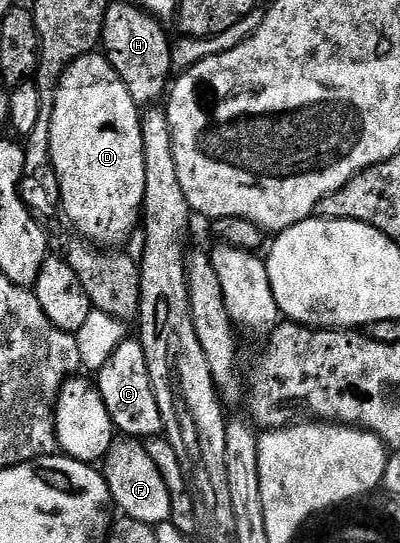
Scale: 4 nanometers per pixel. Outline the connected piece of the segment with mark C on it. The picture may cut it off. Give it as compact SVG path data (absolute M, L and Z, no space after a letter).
M127 336L120 348L116 348L112 356L108 356L108 364L104 364L104 368L97 371L96 385L104 400L104 408L108 408L108 416L113 420L115 431L119 435L149 440L163 433L160 404L156 404L148 372L148 360L137 337Z

